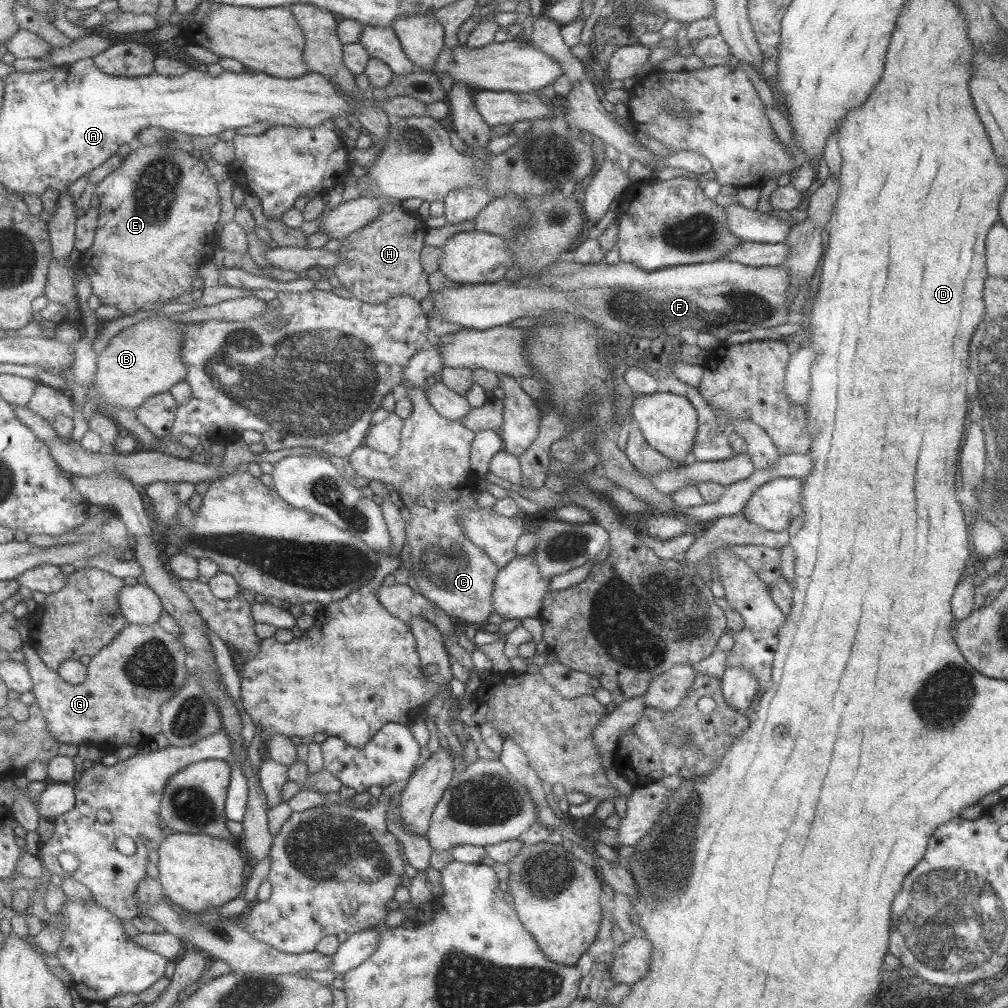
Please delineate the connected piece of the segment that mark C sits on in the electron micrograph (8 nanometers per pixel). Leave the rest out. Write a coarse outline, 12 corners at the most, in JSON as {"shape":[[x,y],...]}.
{"shape":[[422,387],[395,457],[361,444],[360,477],[391,484],[419,592],[485,625],[499,568],[465,539],[482,482],[474,433]]}

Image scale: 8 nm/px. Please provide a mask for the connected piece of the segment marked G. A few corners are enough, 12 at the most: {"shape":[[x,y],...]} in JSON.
{"shape":[[130,623],[83,684],[24,643],[54,739],[135,747],[192,667],[182,640]]}

